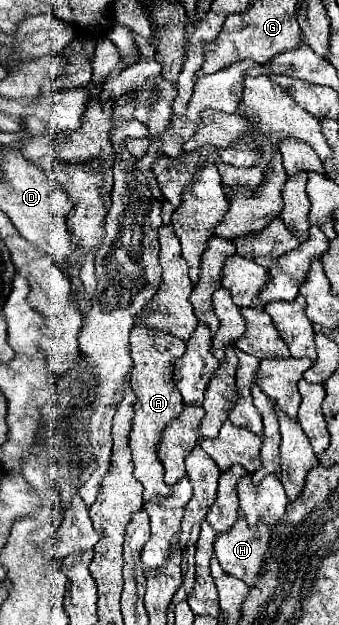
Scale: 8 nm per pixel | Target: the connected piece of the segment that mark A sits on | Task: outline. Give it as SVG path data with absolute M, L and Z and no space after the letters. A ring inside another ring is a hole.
M138 324L130 334L130 346L132 346L132 384L136 386L136 414L132 420L132 460L134 460L134 476L144 486L144 502L150 502L152 498L168 498L172 496L170 488L164 484L164 466L158 458L158 444L162 440L162 432L166 426L170 426L176 418L180 418L184 410L184 402L180 398L180 390L176 390L176 384L172 380L174 362L186 352L186 342L172 336L150 336L148 328Z

